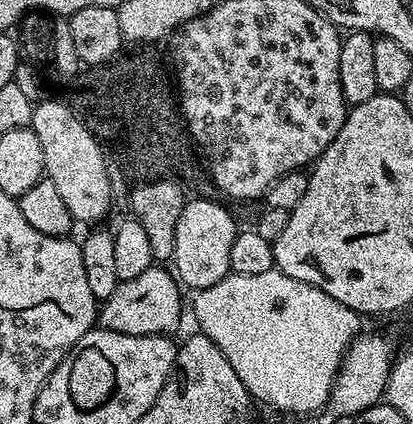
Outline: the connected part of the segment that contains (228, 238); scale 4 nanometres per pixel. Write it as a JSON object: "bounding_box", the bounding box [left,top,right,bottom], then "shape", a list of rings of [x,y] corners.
{"bounding_box":[171,198,237,289],"shape":[[[215,198],[188,199],[181,210],[181,218],[177,218],[177,238],[173,238],[171,260],[175,264],[174,275],[184,289],[208,288],[231,272],[229,249],[233,246],[237,225],[230,210],[222,208],[217,201]]]}

